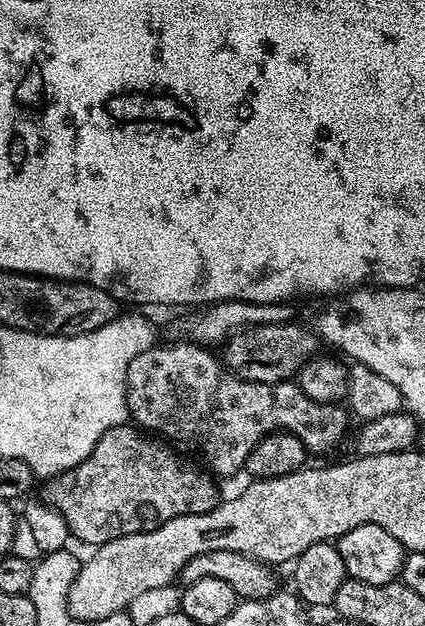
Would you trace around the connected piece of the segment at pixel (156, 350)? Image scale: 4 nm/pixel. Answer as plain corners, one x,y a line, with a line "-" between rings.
197,342
184,343
162,343
160,346
143,350
143,354
139,354
139,358
135,358
131,366
127,366
127,406
134,425
174,445
182,444
183,447
190,448
198,456
196,459
214,477
233,476
237,471
240,473
247,462
247,454
251,454
251,450
259,446
261,439
270,436
272,432
295,434
295,438
299,438
299,442
303,442
303,446
310,453
329,452
344,438
345,431
349,428
349,420
351,421
350,413
344,407
320,404
307,398
307,394
303,394
303,390
295,382
260,384
240,380
218,357
216,360
209,353
212,351
208,347

